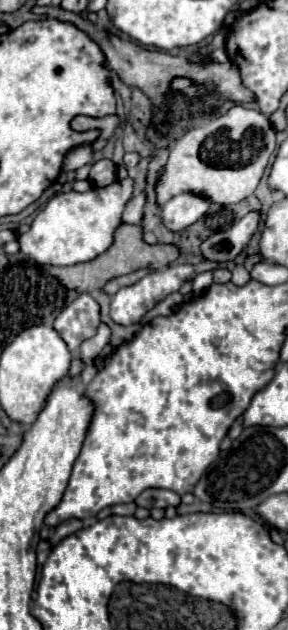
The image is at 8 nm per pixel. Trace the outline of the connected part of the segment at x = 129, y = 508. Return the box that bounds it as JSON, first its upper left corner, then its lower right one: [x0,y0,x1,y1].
[96,503,136,519]

